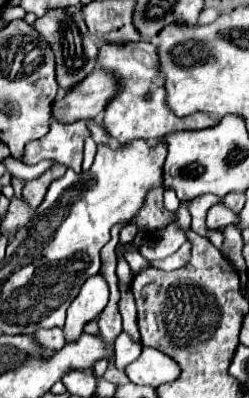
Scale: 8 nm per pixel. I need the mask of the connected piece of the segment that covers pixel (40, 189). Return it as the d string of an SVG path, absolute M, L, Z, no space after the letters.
M56 163L50 171L46 171L44 175L40 175L38 179L32 179L32 181L24 183L24 189L22 189L24 201L28 201L32 207L38 207L38 205L44 201L44 195L46 195L46 191L48 191L48 185L50 185L54 179L62 177L64 173L66 173L66 167L62 167L62 165Z

